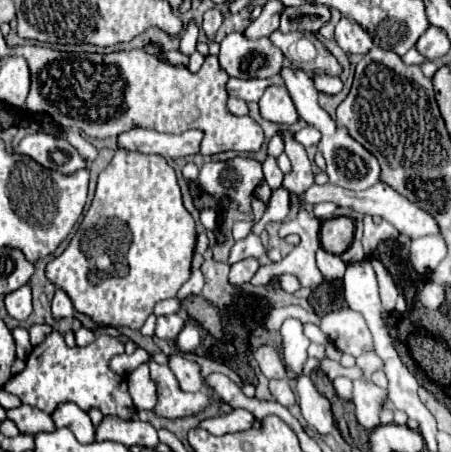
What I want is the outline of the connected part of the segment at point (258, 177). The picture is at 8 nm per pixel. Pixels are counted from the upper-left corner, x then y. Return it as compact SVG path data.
M236 157L236 159L230 159L230 161L210 161L200 169L200 177L198 177L200 187L208 195L228 197L228 199L236 201L242 211L250 211L250 201L254 199L252 191L256 189L256 185L260 181L262 181L262 165L256 159L250 159L250 157Z

